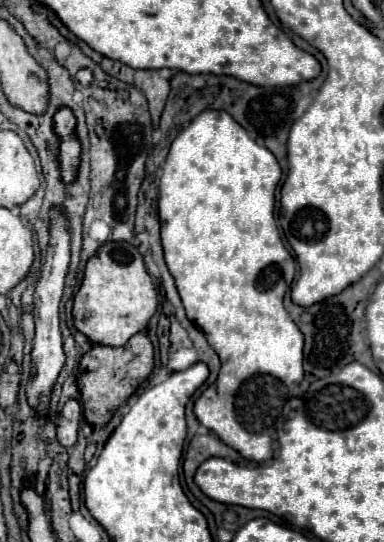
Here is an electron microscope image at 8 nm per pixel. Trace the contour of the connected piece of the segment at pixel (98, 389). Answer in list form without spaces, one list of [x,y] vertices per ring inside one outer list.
[[[136,333],[126,345],[116,349],[106,345],[92,345],[92,349],[84,353],[78,365],[78,379],[76,379],[86,423],[92,427],[106,425],[112,419],[114,411],[152,373],[152,367],[154,367],[154,349],[150,339],[144,333]]]

